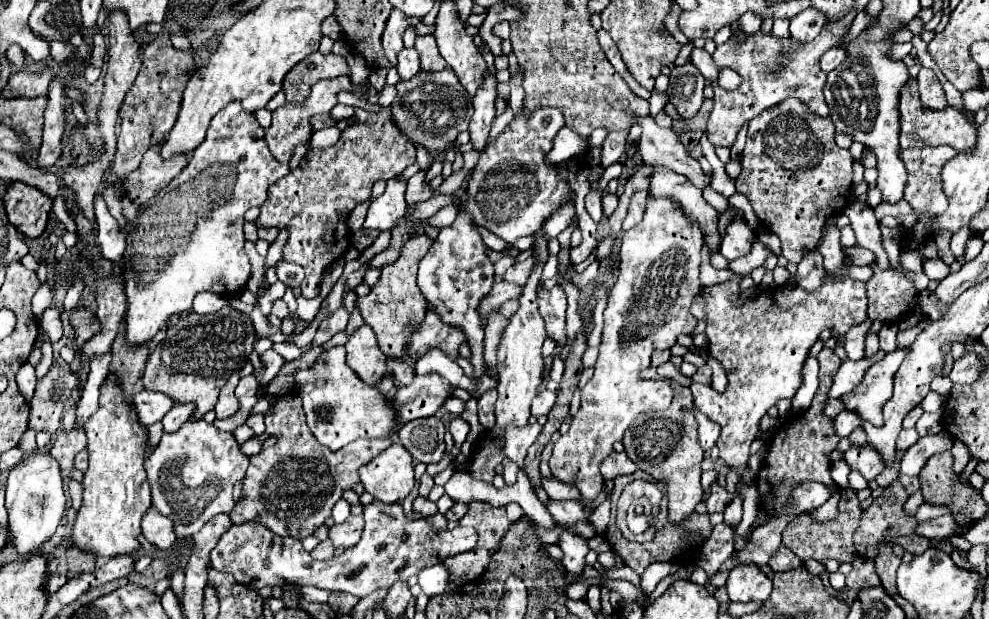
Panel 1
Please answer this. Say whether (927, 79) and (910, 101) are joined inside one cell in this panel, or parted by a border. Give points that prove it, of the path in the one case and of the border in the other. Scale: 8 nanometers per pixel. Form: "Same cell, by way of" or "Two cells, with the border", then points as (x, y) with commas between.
Two cells, with the border (916, 79), (918, 83), (921, 104), (924, 105), (924, 107), (933, 109), (934, 111), (941, 111), (942, 109), (945, 109), (947, 106)

